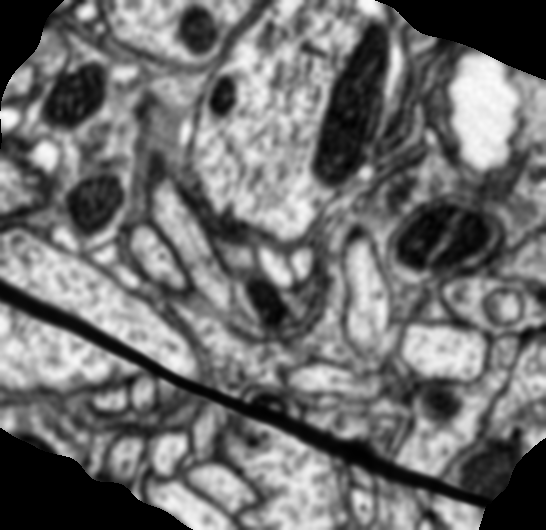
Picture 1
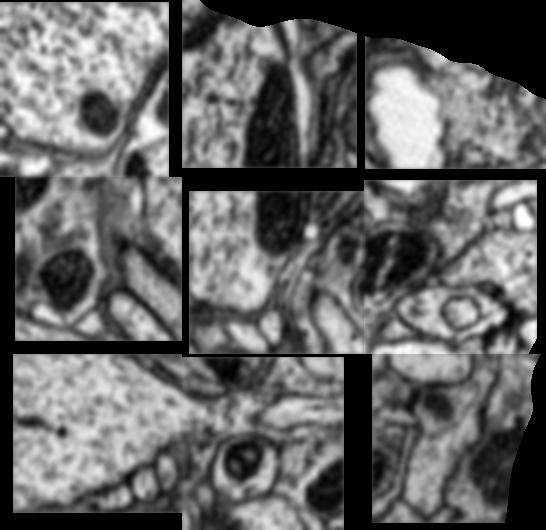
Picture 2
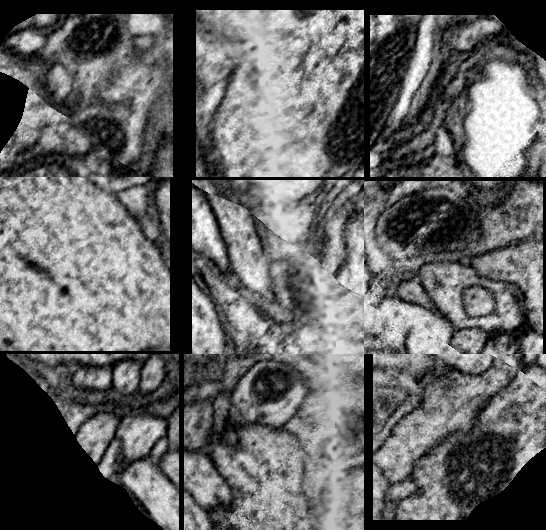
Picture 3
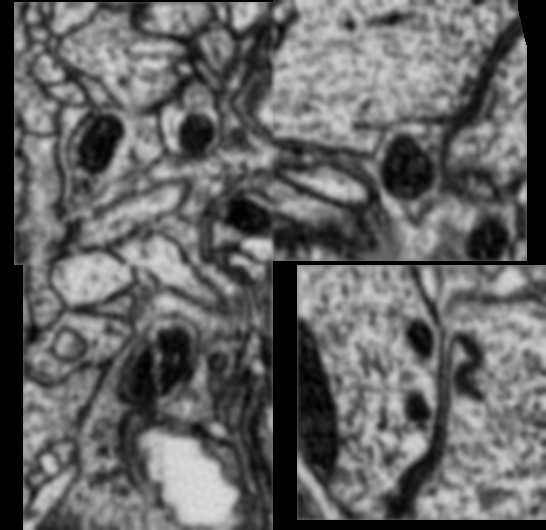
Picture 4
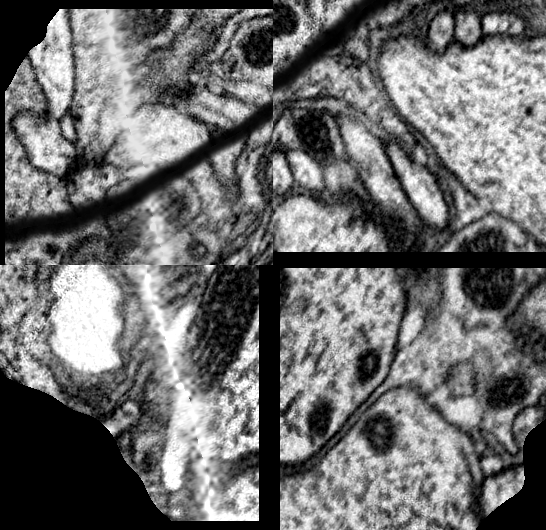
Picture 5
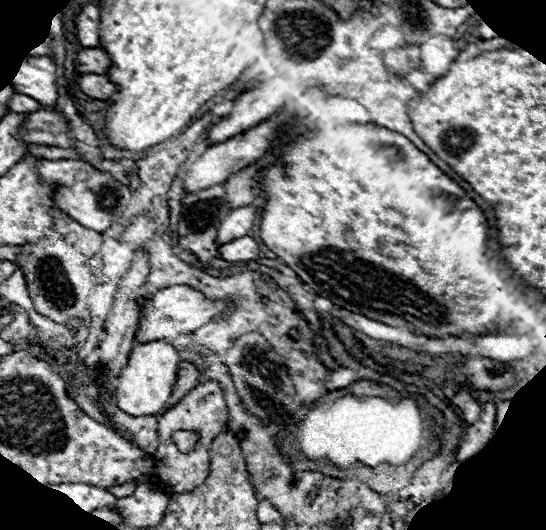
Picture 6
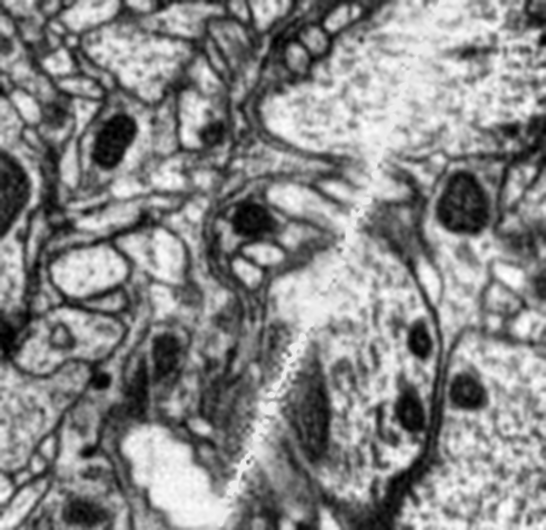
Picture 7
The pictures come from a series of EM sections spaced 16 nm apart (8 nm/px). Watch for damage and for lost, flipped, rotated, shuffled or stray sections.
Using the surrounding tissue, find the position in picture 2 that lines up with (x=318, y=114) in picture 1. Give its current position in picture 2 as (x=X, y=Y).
(x=239, y=160)

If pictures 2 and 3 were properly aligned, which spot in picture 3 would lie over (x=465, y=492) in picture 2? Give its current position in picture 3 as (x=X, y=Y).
(x=436, y=476)

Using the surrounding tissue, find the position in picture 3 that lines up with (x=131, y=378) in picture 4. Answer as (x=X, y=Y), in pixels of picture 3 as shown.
(x=457, y=234)

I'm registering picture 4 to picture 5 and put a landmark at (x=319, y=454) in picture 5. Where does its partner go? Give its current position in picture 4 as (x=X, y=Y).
(x=437, y=434)

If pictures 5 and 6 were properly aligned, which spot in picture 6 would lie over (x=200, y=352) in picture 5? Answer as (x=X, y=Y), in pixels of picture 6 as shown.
(x=407, y=314)

